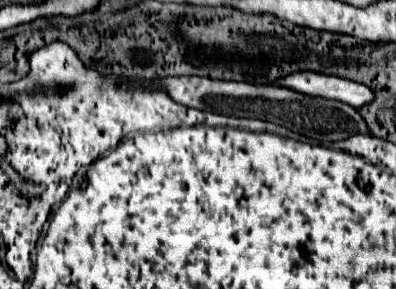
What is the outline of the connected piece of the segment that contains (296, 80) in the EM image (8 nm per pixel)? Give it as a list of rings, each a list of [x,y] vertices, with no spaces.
[[[299,73],[299,75],[287,75],[287,79],[281,79],[275,85],[291,87],[299,93],[313,95],[313,97],[325,97],[333,101],[347,103],[355,109],[361,109],[369,105],[375,99],[375,93],[361,83],[343,79],[343,77],[333,77],[333,75],[319,75],[319,73]]]

